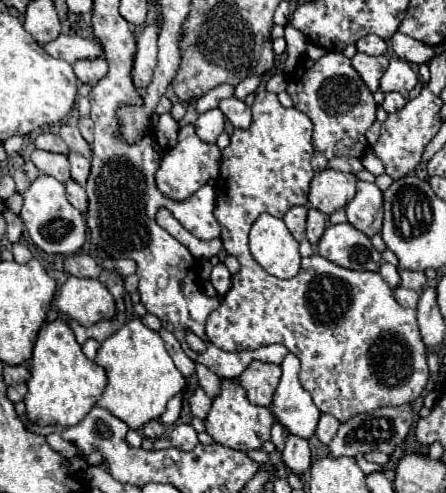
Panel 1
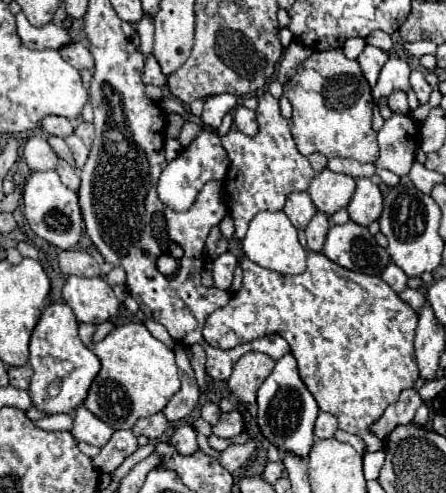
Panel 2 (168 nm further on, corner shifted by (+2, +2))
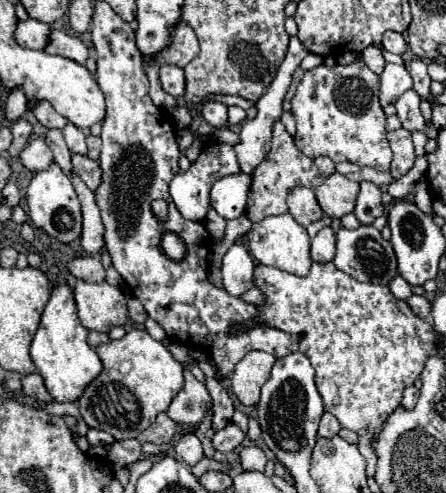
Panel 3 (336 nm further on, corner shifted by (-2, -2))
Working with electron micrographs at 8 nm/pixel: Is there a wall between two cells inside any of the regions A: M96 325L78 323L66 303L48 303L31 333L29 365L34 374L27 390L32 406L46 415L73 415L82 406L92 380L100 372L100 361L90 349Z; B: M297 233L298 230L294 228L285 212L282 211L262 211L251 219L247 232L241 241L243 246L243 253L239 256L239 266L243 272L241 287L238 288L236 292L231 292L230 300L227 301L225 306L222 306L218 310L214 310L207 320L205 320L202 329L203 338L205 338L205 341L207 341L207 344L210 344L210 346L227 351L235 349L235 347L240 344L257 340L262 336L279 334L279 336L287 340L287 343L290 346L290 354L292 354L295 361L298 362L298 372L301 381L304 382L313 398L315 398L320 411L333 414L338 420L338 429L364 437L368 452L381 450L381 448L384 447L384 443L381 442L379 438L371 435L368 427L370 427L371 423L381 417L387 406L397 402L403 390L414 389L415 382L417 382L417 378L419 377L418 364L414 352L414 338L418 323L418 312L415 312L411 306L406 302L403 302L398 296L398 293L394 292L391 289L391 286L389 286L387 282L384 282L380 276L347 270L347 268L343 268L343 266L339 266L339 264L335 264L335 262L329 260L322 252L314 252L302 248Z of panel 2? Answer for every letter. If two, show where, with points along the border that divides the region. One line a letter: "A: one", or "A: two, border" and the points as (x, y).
A: two, border (78, 323), (77, 335), (89, 347)
B: two, border (307, 250), (305, 269), (298, 274), (284, 274), (262, 267), (243, 253)

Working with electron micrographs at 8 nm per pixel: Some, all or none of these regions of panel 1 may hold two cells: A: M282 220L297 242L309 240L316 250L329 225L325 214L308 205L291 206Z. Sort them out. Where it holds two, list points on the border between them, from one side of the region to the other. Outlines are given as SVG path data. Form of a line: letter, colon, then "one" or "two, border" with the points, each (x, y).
A: two, border (308, 207), (305, 222), (306, 238)

